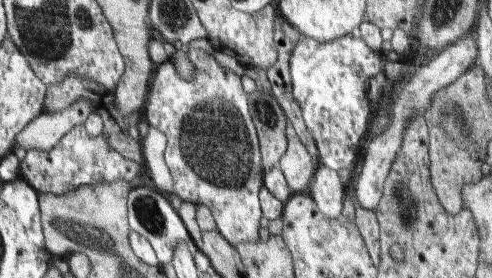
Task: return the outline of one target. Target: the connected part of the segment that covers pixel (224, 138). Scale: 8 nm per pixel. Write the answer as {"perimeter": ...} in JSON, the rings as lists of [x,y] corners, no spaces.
{"perimeter":[[[201,49],[187,53],[196,68],[194,78],[185,80],[174,69],[161,65],[142,109],[144,117],[166,134],[164,159],[173,179],[173,193],[209,208],[218,232],[231,245],[257,242],[265,168],[249,95],[242,88],[242,77],[223,68],[212,54]]]}

